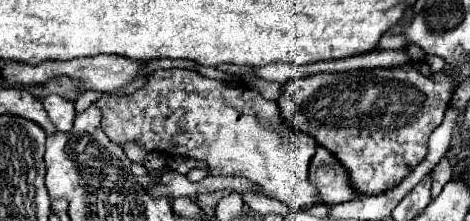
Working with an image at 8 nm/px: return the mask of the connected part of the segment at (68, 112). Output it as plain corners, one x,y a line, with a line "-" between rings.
49,94
43,98
43,106
59,132
69,132
69,128
73,128
73,120
75,120
73,100
65,100
59,94

